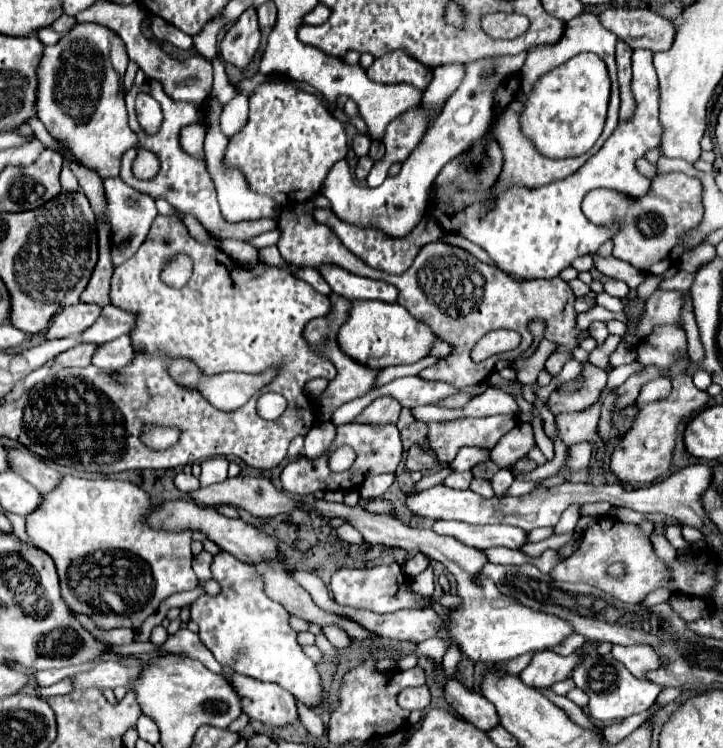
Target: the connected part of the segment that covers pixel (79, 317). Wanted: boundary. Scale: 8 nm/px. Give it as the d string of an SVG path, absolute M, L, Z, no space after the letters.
M75 304L65 306L55 318L53 324L45 332L45 340L57 340L57 338L77 338L83 330L87 330L97 316L101 314L101 308L95 304Z

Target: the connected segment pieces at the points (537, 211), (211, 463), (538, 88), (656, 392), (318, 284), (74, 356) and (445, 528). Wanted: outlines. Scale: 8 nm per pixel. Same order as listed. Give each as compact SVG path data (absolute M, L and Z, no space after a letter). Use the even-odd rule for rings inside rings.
M633 50L633 82L631 90L637 102L635 114L629 122L619 124L603 148L591 156L575 174L565 180L547 184L537 190L507 190L497 198L495 208L487 208L485 196L471 192L459 192L453 202L433 202L429 212L443 226L445 232L457 232L481 246L489 258L507 274L519 278L555 278L561 270L569 268L577 256L595 254L597 248L611 238L611 230L605 226L593 226L581 212L581 200L595 188L611 188L625 192L633 198L643 196L649 190L651 180L639 174L635 162L651 148L659 148L659 86L653 68L653 52ZM457 210L463 210L463 218L451 218Z
M209 458L201 462L201 486L211 486L213 482L227 480L227 458Z
M583 52L551 72L537 78L531 94L527 96L525 108L519 118L521 132L545 158L567 158L581 156L587 152L603 132L609 102L609 74L607 66L597 54Z
M667 378L651 380L651 382L643 384L643 388L641 388L639 396L637 396L637 406L647 404L647 402L653 402L653 400L667 398L669 394L671 394L671 382Z
M299 268L296 269L293 275L299 279L302 279L309 283L318 292L329 295L331 288L328 283L322 278L320 273L311 268Z
M80 344L79 347L73 347L57 356L53 360L53 366L61 366L61 368L86 367L91 362L93 352L95 352L95 344Z
M437 520L433 524L437 534L447 534L459 538L459 542L467 546L475 546L479 550L487 550L493 546L505 548L521 548L527 544L527 532L515 526L471 526L463 522L445 522Z

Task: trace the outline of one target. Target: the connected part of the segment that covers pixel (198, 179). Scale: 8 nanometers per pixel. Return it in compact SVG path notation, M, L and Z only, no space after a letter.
M147 80L139 90L151 94L159 104L161 104L161 110L163 110L163 122L161 122L161 128L155 132L155 134L147 134L139 120L137 120L137 114L135 114L135 94L137 94L137 88L129 90L127 96L125 96L125 102L127 102L127 112L129 112L129 126L131 130L139 136L139 144L141 148L145 150L151 150L157 158L159 158L159 172L157 176L149 178L149 180L139 180L133 176L133 162L137 158L137 150L129 150L125 156L123 156L123 166L121 166L121 178L129 184L129 186L135 186L137 190L149 194L151 198L165 198L173 208L181 210L183 214L195 214L197 220L213 234L217 236L225 236L225 238L235 238L235 240L243 240L243 242L249 242L253 238L257 238L259 234L267 232L267 230L275 230L277 228L277 222L275 218L261 218L259 220L239 222L239 224L229 224L229 222L223 222L221 214L219 214L219 204L217 204L217 194L215 194L215 184L211 182L211 176L205 168L203 162L199 160L193 160L191 156L183 154L181 152L181 146L179 146L179 130L185 126L185 124L191 124L195 120L199 120L203 116L203 110L201 108L195 108L191 104L185 104L185 102L175 102L171 98L167 98L167 94L163 94L163 88L159 86L159 82L155 80Z

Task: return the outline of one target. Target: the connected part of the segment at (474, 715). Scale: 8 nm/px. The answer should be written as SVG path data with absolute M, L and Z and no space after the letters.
M447 680L445 684L445 702L467 722L477 726L479 730L489 730L497 726L497 714L493 704L479 692L469 690L459 680Z

